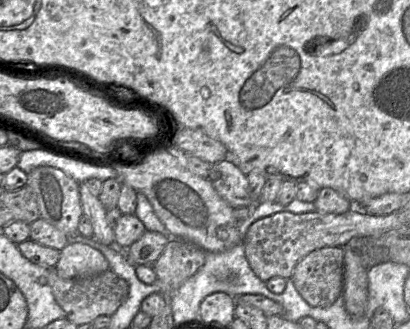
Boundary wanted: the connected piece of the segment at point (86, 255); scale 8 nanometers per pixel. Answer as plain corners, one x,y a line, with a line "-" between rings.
69,241
60,250
55,270
61,278
92,276
109,270
109,262
97,249
81,242

